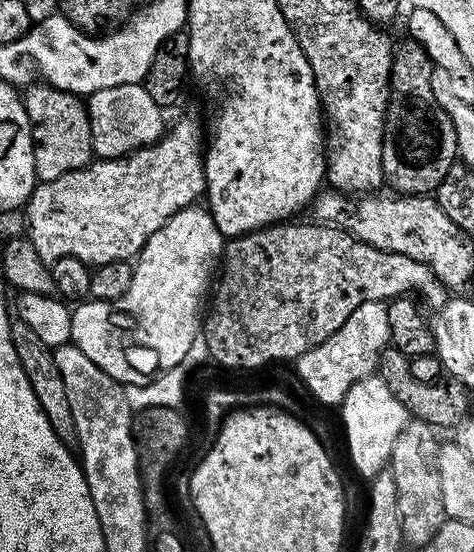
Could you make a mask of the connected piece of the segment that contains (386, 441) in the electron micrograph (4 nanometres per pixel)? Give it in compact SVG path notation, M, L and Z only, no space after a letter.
M380 377L363 378L350 388L350 392L346 392L344 401L338 407L338 413L344 421L344 438L348 441L348 458L352 461L353 468L365 480L385 473L394 444L410 419L402 400L398 400L394 392L390 392L390 388Z

